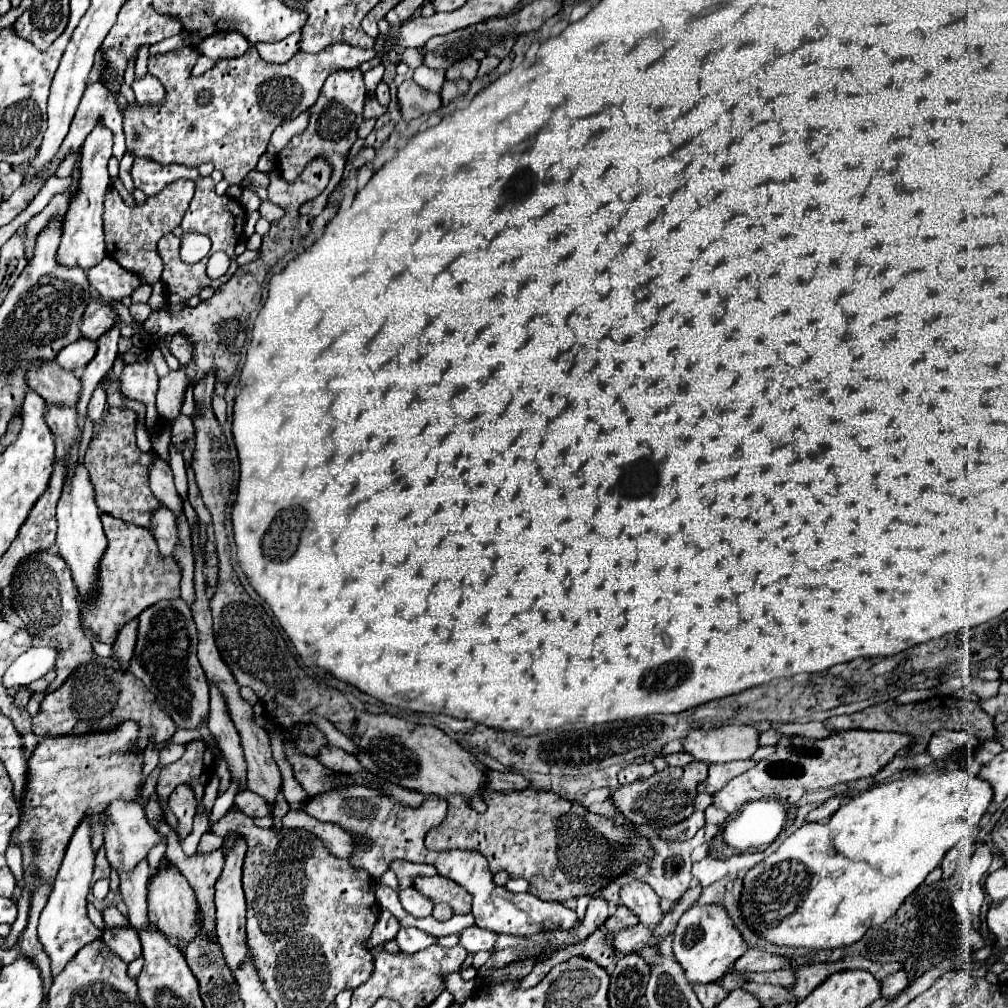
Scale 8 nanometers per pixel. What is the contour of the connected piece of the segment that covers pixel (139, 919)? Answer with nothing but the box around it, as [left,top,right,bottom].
[119,859,149,931]

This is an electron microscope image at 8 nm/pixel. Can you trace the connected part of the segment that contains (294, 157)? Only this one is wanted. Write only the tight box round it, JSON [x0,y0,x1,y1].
[277,69,365,215]

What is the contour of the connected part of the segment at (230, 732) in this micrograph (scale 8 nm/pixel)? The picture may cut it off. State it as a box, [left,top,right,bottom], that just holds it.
[209,683,247,791]

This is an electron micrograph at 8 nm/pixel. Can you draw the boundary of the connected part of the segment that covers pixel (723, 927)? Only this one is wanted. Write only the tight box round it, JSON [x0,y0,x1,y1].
[673,905,747,985]

